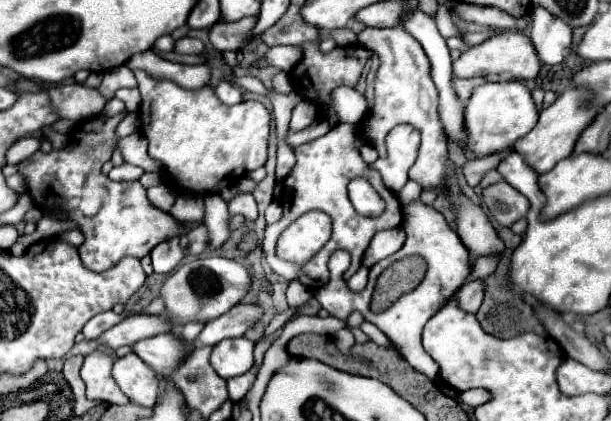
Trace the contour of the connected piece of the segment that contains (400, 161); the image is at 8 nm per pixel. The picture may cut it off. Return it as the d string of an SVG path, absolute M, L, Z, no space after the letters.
M397 125L386 136L388 157L376 159L368 167L380 171L386 187L398 193L408 181L408 169L417 158L420 142L420 133L413 126Z

